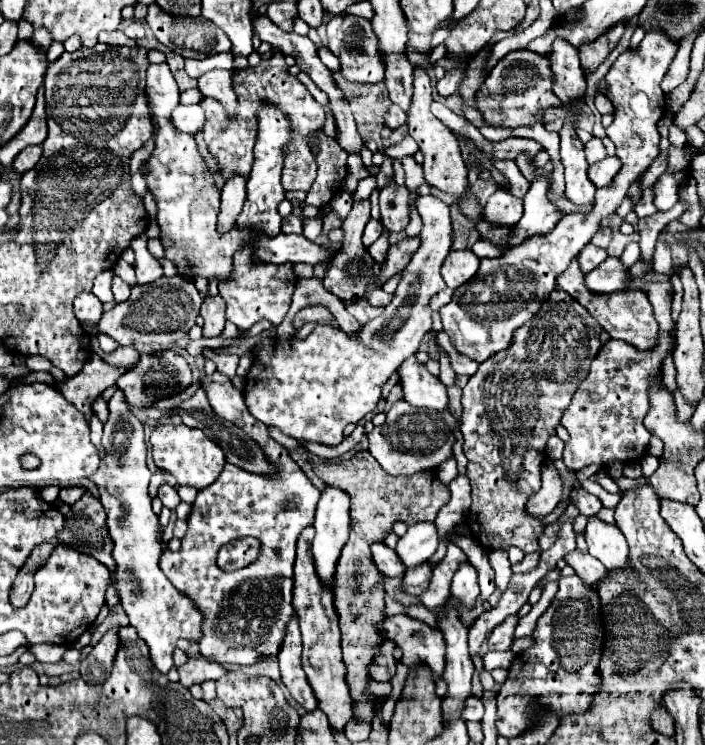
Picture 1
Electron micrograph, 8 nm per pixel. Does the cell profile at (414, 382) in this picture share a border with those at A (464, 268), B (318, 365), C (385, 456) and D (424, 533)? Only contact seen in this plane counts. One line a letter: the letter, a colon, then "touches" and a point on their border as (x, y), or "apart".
A: apart
B: touches (403, 358)
C: touches (429, 407)
D: apart

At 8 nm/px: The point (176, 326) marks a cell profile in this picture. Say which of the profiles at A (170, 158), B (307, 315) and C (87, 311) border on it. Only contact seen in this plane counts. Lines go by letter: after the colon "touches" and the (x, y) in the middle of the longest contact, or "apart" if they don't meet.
A: touches (185, 277)
B: apart
C: touches (99, 322)

